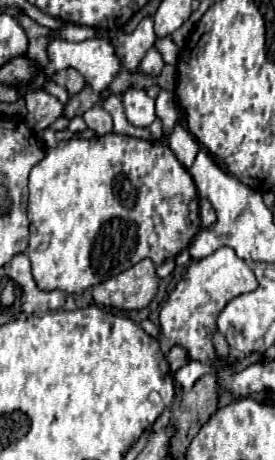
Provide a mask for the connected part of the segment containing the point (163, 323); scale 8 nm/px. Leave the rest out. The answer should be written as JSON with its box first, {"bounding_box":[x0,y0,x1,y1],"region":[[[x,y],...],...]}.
{"bounding_box":[160,248,258,364],"region":[[[218,248],[214,254],[194,260],[184,278],[176,284],[176,288],[170,292],[162,310],[160,310],[160,346],[166,354],[168,348],[174,344],[188,350],[188,356],[192,360],[208,362],[212,364],[216,360],[214,346],[212,346],[212,332],[216,330],[216,316],[220,310],[236,296],[254,292],[258,288],[256,276],[252,268],[240,260],[232,248]]]}

